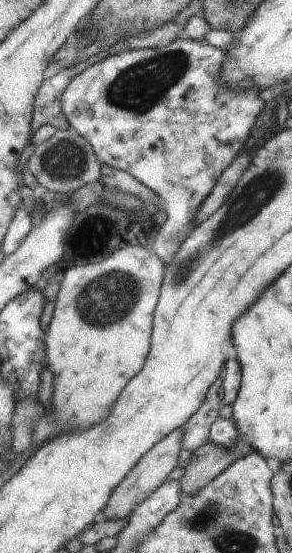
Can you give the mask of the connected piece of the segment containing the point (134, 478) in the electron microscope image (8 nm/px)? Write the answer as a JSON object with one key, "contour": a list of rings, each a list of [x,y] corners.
{"contour":[[[182,429],[173,431],[171,435],[157,443],[140,463],[125,477],[123,483],[113,491],[112,498],[101,512],[100,519],[121,520],[127,518],[143,501],[146,501],[154,492],[157,492],[161,485],[167,483],[169,474],[177,468],[179,456],[181,456],[181,440],[183,440]]]}

